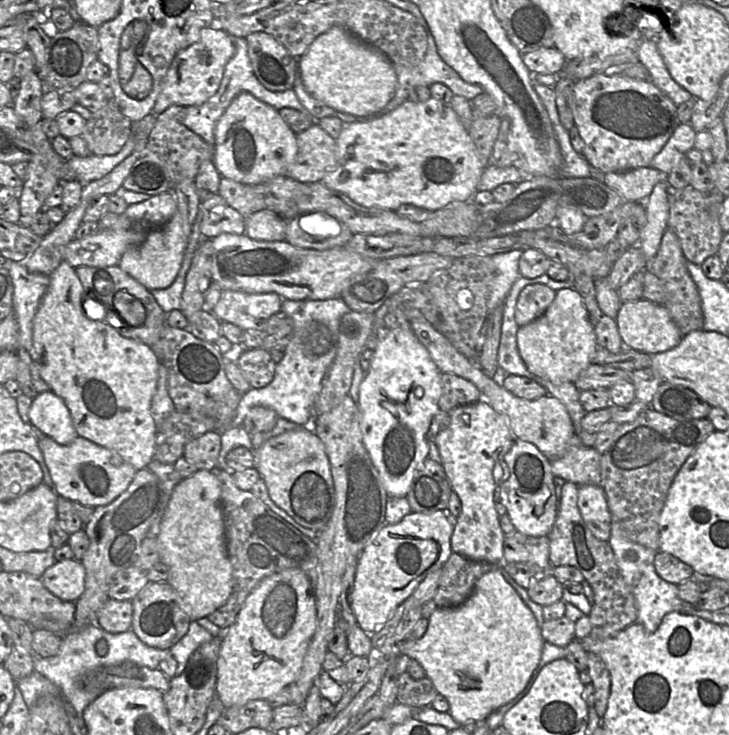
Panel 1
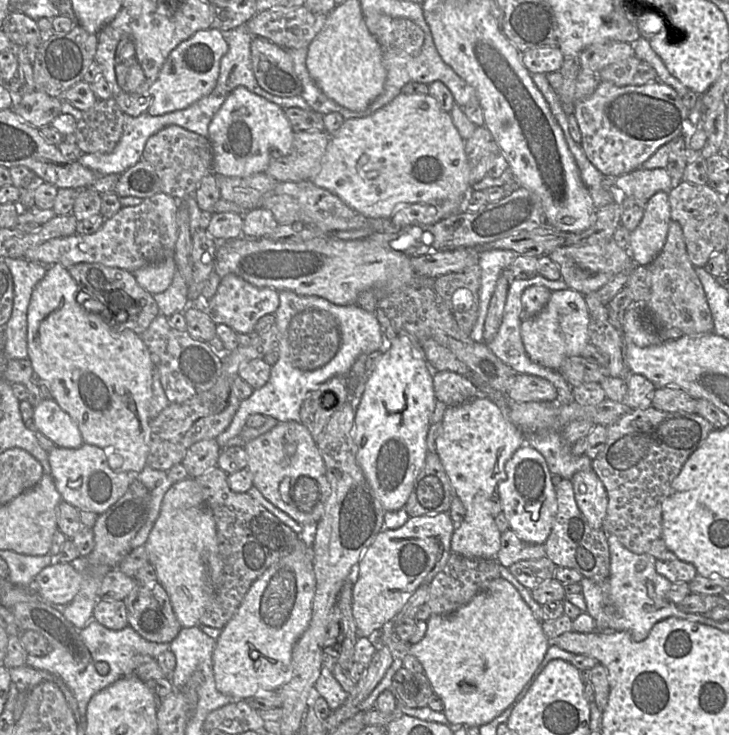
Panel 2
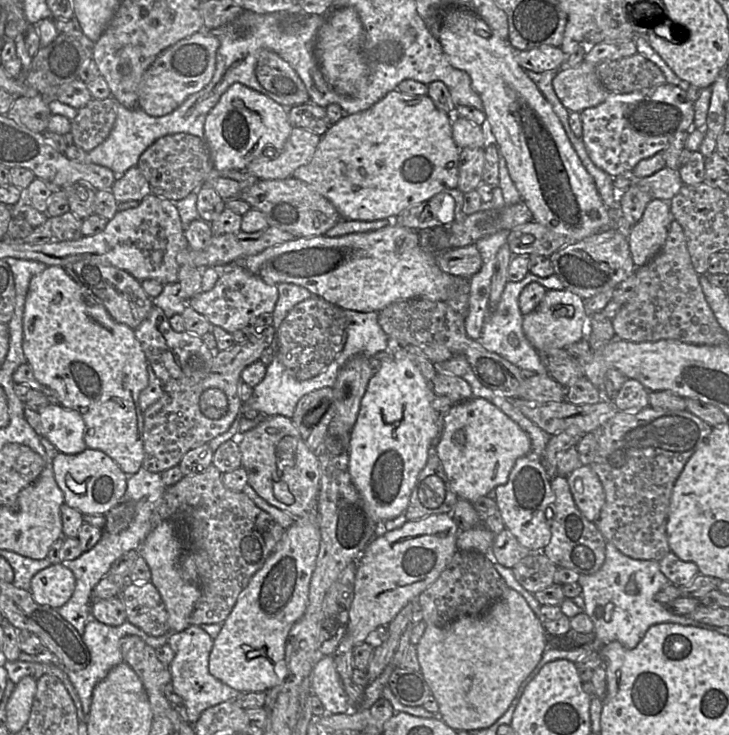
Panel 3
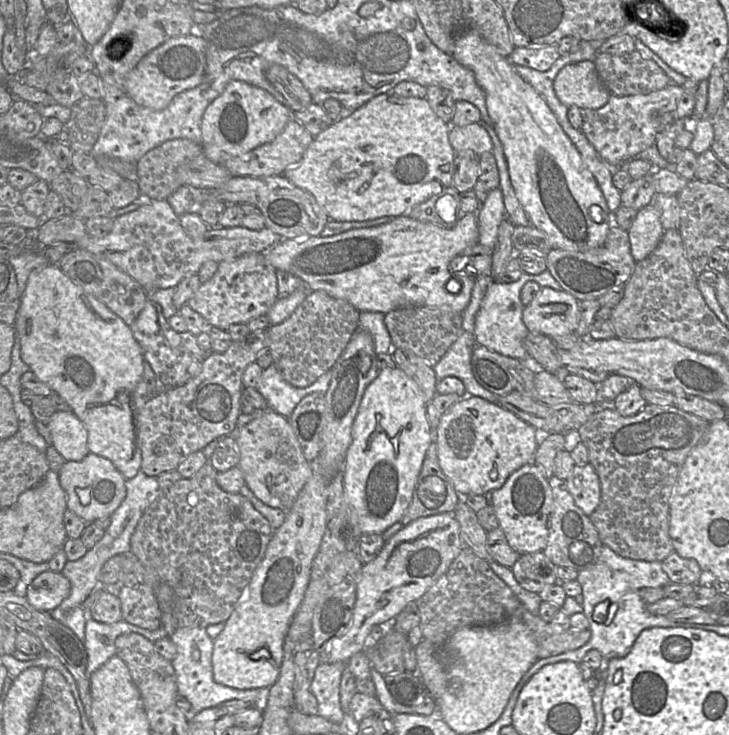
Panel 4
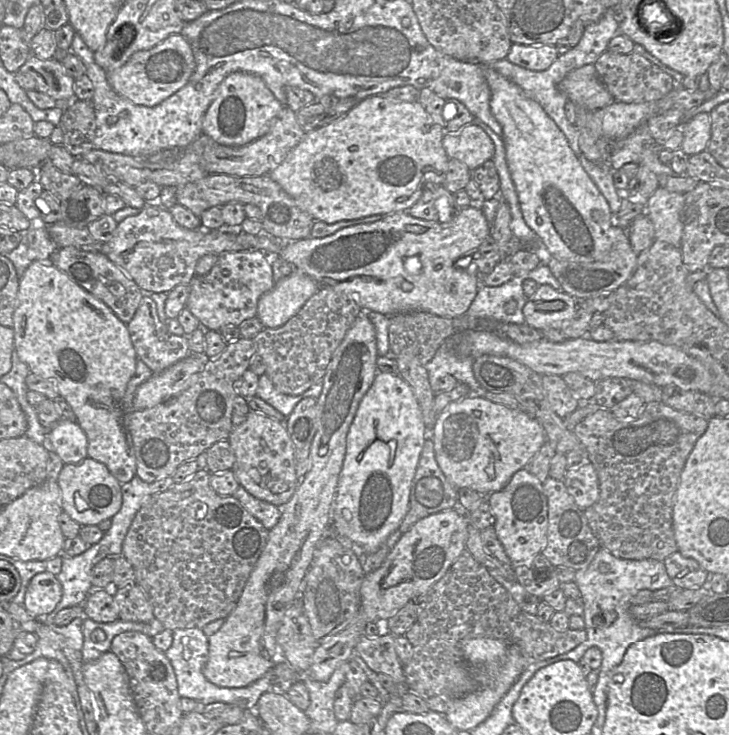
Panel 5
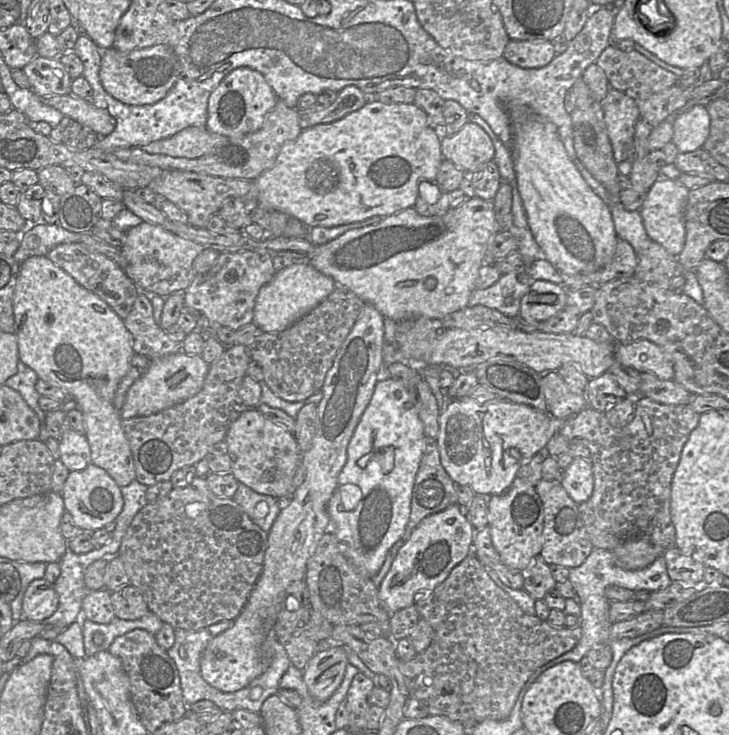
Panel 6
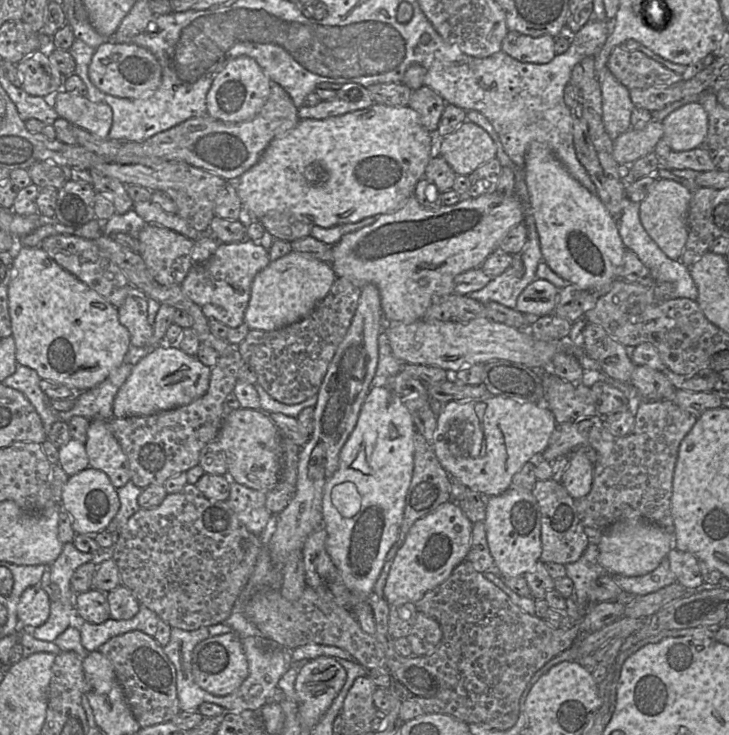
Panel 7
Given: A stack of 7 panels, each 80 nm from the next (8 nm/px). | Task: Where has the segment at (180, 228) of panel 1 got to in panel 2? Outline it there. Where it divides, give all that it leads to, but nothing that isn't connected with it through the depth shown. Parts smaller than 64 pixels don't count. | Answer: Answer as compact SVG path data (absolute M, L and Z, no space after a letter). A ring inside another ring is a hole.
M167 257L132 273L138 284L153 295L165 291L170 286L176 269L174 258Z

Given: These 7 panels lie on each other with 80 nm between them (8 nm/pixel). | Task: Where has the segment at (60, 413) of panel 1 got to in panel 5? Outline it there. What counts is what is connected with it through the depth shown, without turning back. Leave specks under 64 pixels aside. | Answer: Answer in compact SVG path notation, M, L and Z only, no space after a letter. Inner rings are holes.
M60 420L50 431L54 452L64 464L79 464L88 457L88 440L77 422Z

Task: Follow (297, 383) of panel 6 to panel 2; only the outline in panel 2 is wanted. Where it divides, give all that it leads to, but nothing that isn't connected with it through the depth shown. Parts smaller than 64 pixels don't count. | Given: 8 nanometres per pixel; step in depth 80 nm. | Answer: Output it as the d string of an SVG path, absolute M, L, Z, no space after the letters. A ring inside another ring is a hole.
M308 309L294 315L288 325L290 359L298 369L311 371L329 362L340 345L340 331L337 320L328 312Z

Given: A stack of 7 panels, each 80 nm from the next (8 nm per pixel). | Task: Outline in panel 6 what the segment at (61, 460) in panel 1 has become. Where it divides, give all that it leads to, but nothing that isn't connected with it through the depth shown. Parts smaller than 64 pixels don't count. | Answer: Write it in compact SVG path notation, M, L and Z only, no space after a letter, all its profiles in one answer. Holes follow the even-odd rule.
M90 463L80 471L70 471L62 490L65 511L70 513L74 523L83 532L104 528L116 520L123 509L124 501L121 487L102 468Z

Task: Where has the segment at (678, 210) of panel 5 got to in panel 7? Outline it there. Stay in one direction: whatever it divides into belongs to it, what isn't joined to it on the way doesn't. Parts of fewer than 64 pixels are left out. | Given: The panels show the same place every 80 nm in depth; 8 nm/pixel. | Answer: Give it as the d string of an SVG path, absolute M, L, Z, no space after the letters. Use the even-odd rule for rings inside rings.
M670 179L655 180L647 197L640 203L640 221L653 241L672 260L680 260L688 239L688 210L692 191Z

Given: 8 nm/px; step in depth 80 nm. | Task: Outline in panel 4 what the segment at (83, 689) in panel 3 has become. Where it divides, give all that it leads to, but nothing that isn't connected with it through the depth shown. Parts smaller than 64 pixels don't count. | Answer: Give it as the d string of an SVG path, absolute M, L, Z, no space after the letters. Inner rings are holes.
M94 619L87 620L85 625L85 649L88 655L86 675L89 678L111 657L116 655L115 639L125 633L138 633L152 643L169 636L160 626L157 630L150 631L130 624L123 619L116 623L101 623Z

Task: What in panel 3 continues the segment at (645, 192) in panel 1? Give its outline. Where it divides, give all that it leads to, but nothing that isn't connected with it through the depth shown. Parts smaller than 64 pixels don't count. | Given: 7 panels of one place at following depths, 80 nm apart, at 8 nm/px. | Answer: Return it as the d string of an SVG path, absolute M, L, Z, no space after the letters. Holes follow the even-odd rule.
M665 166L654 174L644 178L631 176L631 184L647 192L652 199L671 200L683 186L677 171Z

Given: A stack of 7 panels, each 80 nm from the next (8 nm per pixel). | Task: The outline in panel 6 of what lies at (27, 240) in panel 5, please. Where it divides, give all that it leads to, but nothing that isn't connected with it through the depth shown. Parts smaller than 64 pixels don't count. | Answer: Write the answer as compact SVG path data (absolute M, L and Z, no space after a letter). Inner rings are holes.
M36 224L30 230L22 232L22 241L12 256L21 264L32 256L47 256L55 246L63 243L80 242L81 233L71 232L57 224Z

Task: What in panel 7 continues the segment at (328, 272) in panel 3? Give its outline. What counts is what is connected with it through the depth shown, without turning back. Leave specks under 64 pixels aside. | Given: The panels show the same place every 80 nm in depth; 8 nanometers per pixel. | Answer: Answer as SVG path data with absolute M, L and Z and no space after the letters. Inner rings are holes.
M494 192L492 194L481 195L477 198L468 198L451 206L442 205L438 209L429 209L428 207L424 207L419 203L415 195L411 195L394 211L380 215L378 220L373 224L345 234L337 244L332 246L333 259L330 265L337 277L346 278L359 287L362 287L365 284L374 284L379 290L383 316L388 323L412 323L414 321L424 319L426 310L434 301L438 301L440 297L453 294L455 288L454 278L463 272L479 268L486 258L498 248L502 238L513 227L522 223L523 220L524 215L522 205L516 195L503 196L498 192Z

